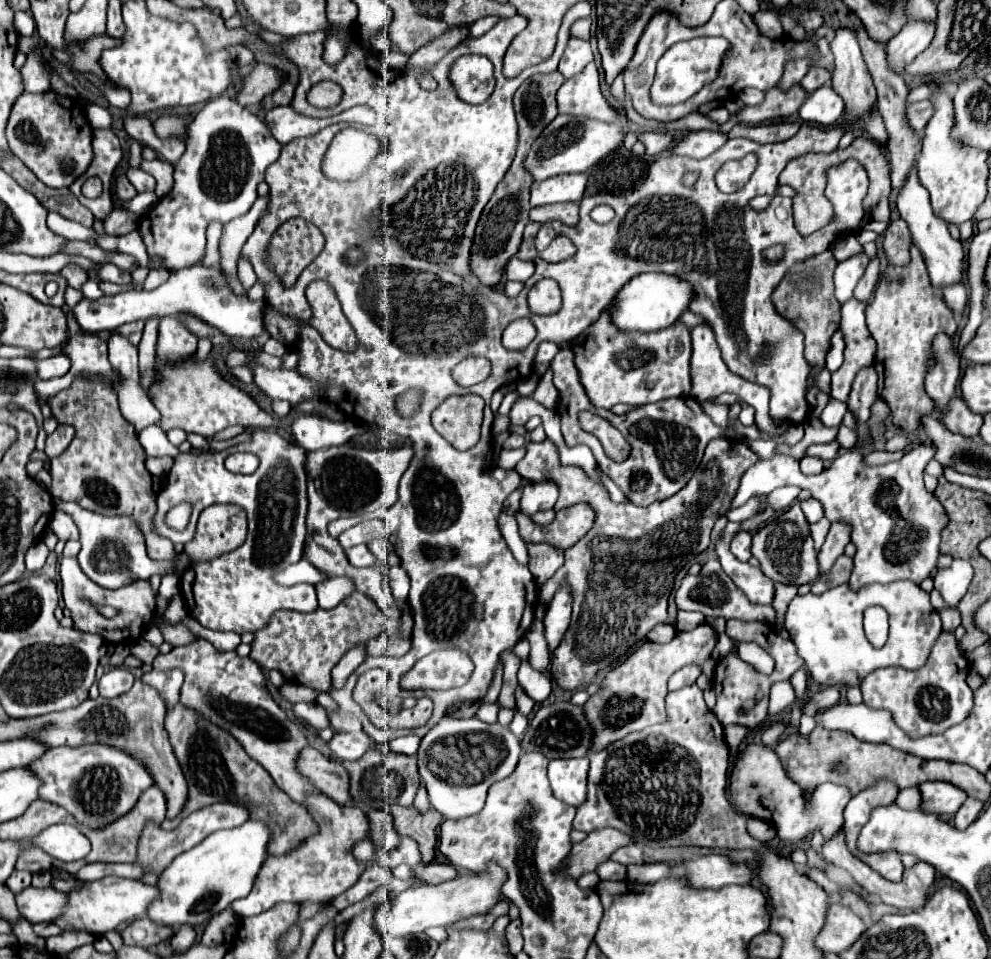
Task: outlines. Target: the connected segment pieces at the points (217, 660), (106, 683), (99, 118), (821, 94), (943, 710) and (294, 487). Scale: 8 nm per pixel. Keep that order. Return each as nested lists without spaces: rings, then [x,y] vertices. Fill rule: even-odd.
[[[198,639],[184,647],[174,647],[166,655],[154,659],[154,669],[174,669],[180,667],[186,675],[180,689],[180,701],[186,707],[196,709],[206,719],[214,721],[218,727],[230,731],[246,749],[246,753],[256,759],[272,775],[274,783],[296,803],[306,805],[306,797],[320,793],[314,783],[310,783],[298,771],[298,757],[302,749],[308,747],[306,735],[300,727],[288,719],[288,715],[274,703],[266,687],[266,677],[262,667],[250,657],[240,657],[236,651],[220,653],[208,641]]]
[[[114,667],[98,681],[102,697],[118,697],[126,693],[134,683],[134,675],[126,667]]]
[[[90,103],[86,107],[86,113],[90,117],[90,125],[96,127],[96,129],[112,129],[112,115],[108,113],[108,109],[96,105],[96,103]]]
[[[826,85],[810,93],[798,113],[808,123],[834,127],[842,119],[842,99],[834,93],[832,87]]]
[[[942,633],[932,647],[928,663],[918,671],[906,671],[900,667],[886,667],[870,673],[860,689],[864,703],[876,709],[888,709],[894,721],[910,735],[924,737],[942,733],[952,725],[962,723],[974,707],[974,693],[966,683],[968,661],[958,649],[958,641],[950,633]]]
[[[254,431],[252,433],[252,443],[240,443],[232,449],[226,449],[222,453],[180,453],[174,459],[174,465],[170,469],[170,473],[164,479],[162,489],[158,491],[158,511],[154,515],[154,531],[174,543],[186,543],[192,541],[194,533],[196,533],[196,521],[202,509],[214,505],[214,503],[232,503],[238,505],[246,511],[248,515],[248,537],[246,541],[222,555],[222,557],[214,557],[214,561],[198,561],[198,565],[190,565],[186,569],[186,575],[180,577],[180,591],[188,609],[188,615],[194,617],[196,621],[218,621],[218,631],[234,631],[234,633],[246,633],[252,631],[256,633],[258,629],[264,629],[264,625],[268,625],[270,617],[280,611],[280,609],[292,609],[292,611],[309,613],[318,607],[315,586],[309,583],[298,583],[292,587],[284,587],[280,583],[274,581],[274,573],[280,573],[282,569],[286,569],[288,565],[294,565],[302,559],[304,555],[304,541],[306,541],[306,511],[308,511],[308,499],[306,499],[306,473],[304,473],[304,461],[306,461],[306,451],[300,449],[298,445],[286,441],[284,437],[280,437],[278,433],[266,433],[262,431]],[[234,451],[252,451],[258,455],[260,459],[260,467],[252,473],[252,475],[236,475],[230,473],[224,467],[224,459],[234,453]],[[180,501],[190,501],[194,511],[190,517],[190,525],[186,527],[186,531],[174,531],[170,527],[166,527],[164,523],[164,515],[168,513],[170,507],[174,507]]]

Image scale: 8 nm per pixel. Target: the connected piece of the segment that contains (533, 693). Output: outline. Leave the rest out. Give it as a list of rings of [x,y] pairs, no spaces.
[[[521,661],[517,679],[524,693],[532,697],[536,703],[542,703],[552,691],[552,681],[546,675],[534,671],[528,661]]]

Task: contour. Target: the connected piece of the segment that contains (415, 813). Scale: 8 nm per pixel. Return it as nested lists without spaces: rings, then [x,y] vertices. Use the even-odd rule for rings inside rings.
[[[392,805],[392,817],[394,817],[396,831],[400,835],[412,837],[420,845],[422,861],[434,861],[436,859],[436,833],[444,817],[434,807],[430,807],[426,813],[420,813],[414,805],[410,807]]]

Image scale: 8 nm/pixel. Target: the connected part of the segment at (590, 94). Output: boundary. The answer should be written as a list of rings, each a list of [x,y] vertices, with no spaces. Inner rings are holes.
[[[594,61],[558,89],[558,111],[578,117],[592,117],[606,123],[616,123],[624,117],[624,111],[612,107],[602,95],[600,73]]]

